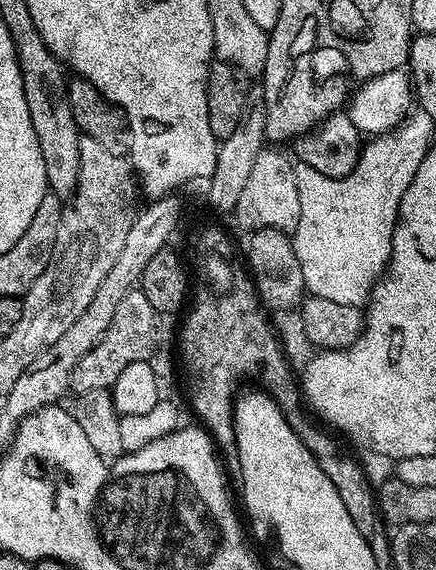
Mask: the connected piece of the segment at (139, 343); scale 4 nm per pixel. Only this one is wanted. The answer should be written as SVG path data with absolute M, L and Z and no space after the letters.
M132 289L125 293L121 305L117 305L117 313L109 325L109 329L104 333L102 341L93 348L71 371L70 390L76 396L89 393L93 389L106 391L111 388L121 377L125 365L133 365L133 361L148 361L151 354L159 347L159 322L161 316L159 312L149 305L149 297L141 289Z

